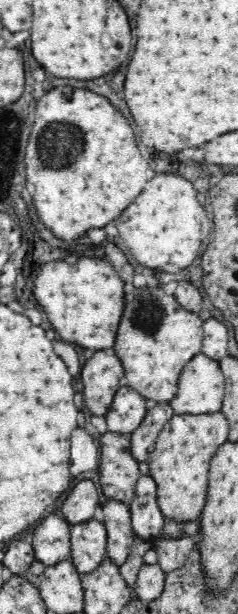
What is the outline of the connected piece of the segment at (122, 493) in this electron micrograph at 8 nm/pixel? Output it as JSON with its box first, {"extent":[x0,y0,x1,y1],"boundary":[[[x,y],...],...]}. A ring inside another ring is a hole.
{"extent":[99,431,141,505],"boundary":[[[107,431],[100,436],[101,463],[99,483],[106,497],[129,505],[134,499],[136,483],[141,476],[139,463],[130,451],[131,433]]]}

